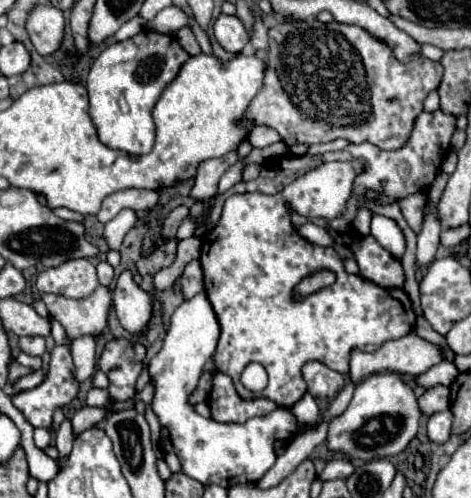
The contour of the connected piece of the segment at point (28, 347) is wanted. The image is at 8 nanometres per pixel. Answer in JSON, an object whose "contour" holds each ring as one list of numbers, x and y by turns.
{"contour":[[21,338,19,348,29,356,43,356,45,354,45,340,43,338]]}

